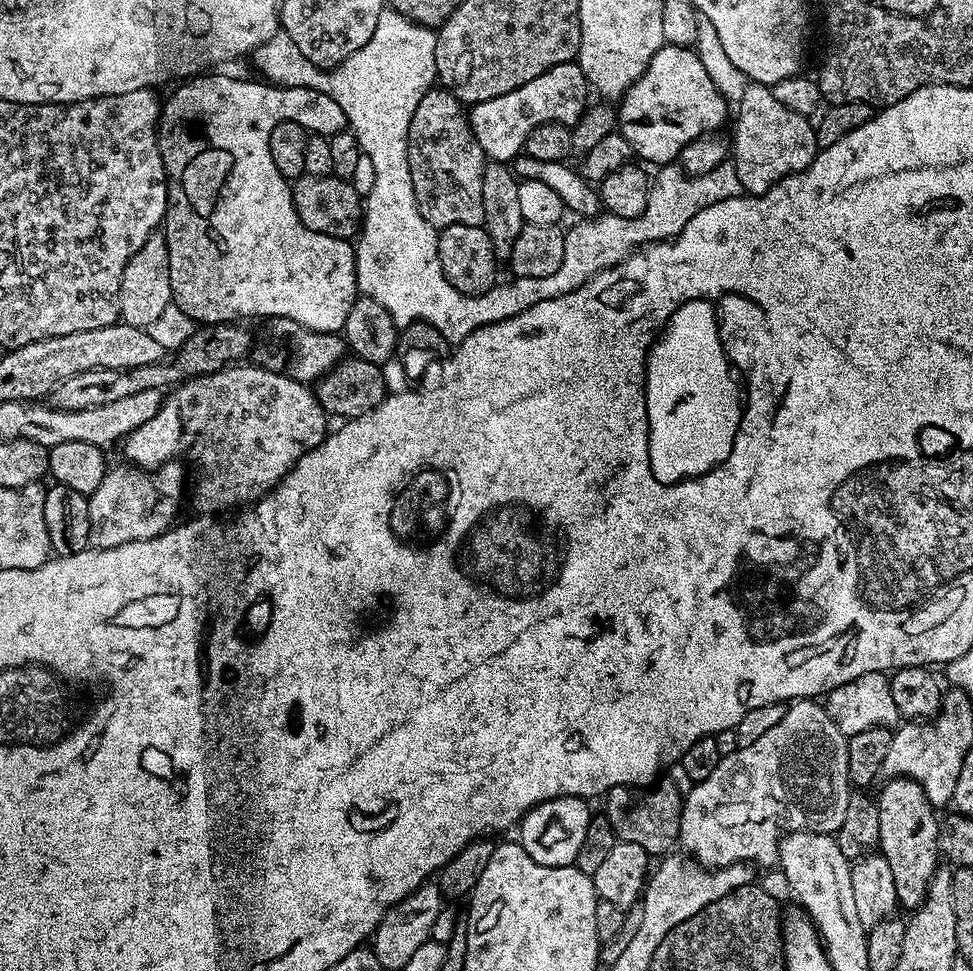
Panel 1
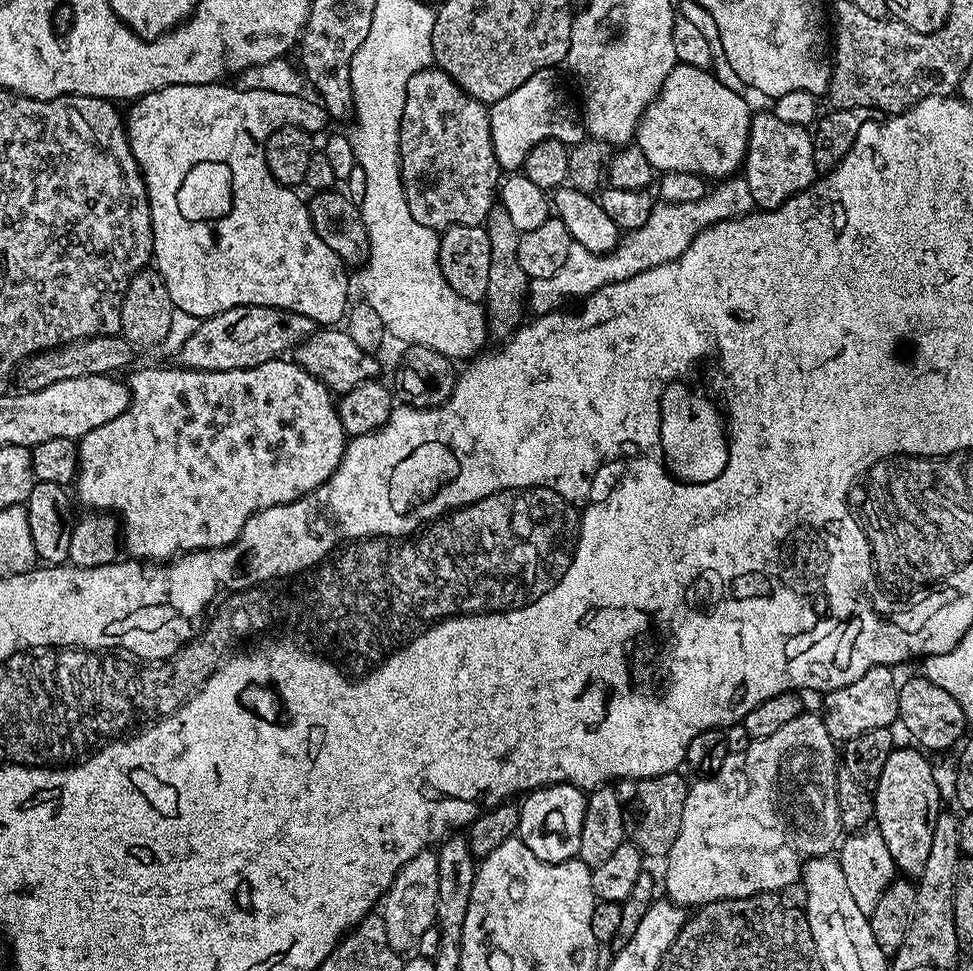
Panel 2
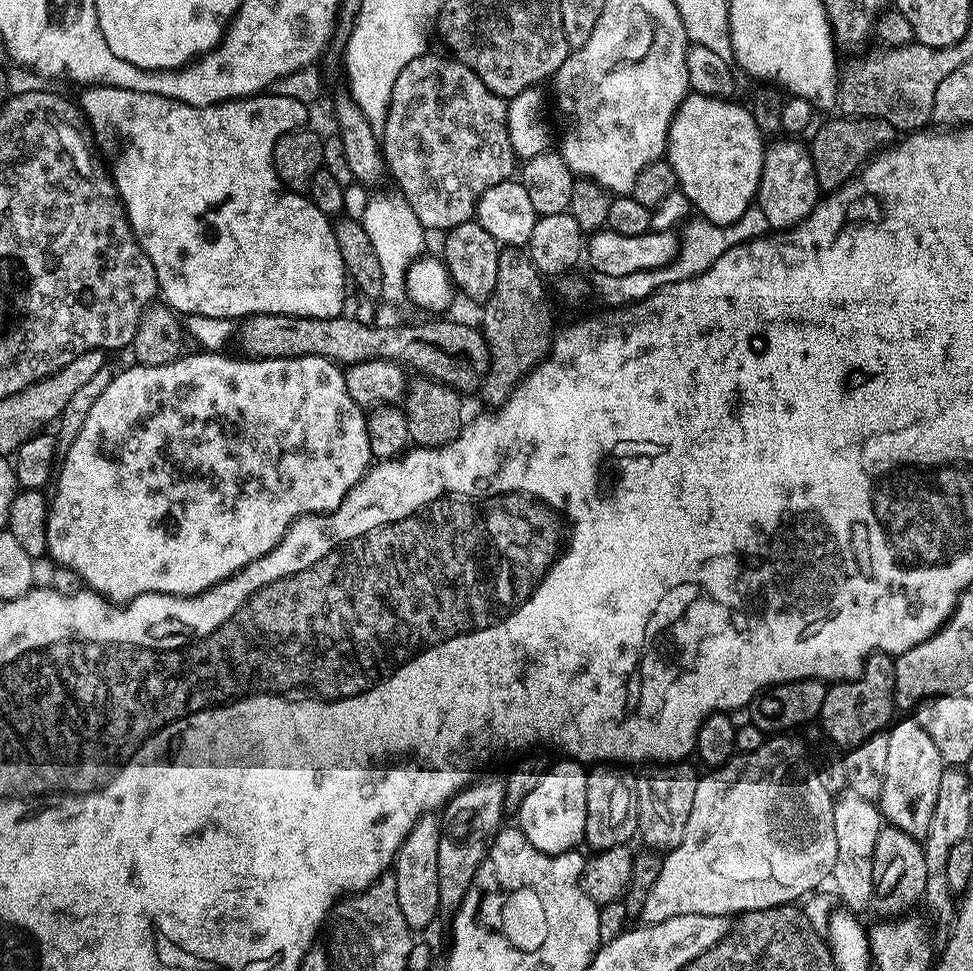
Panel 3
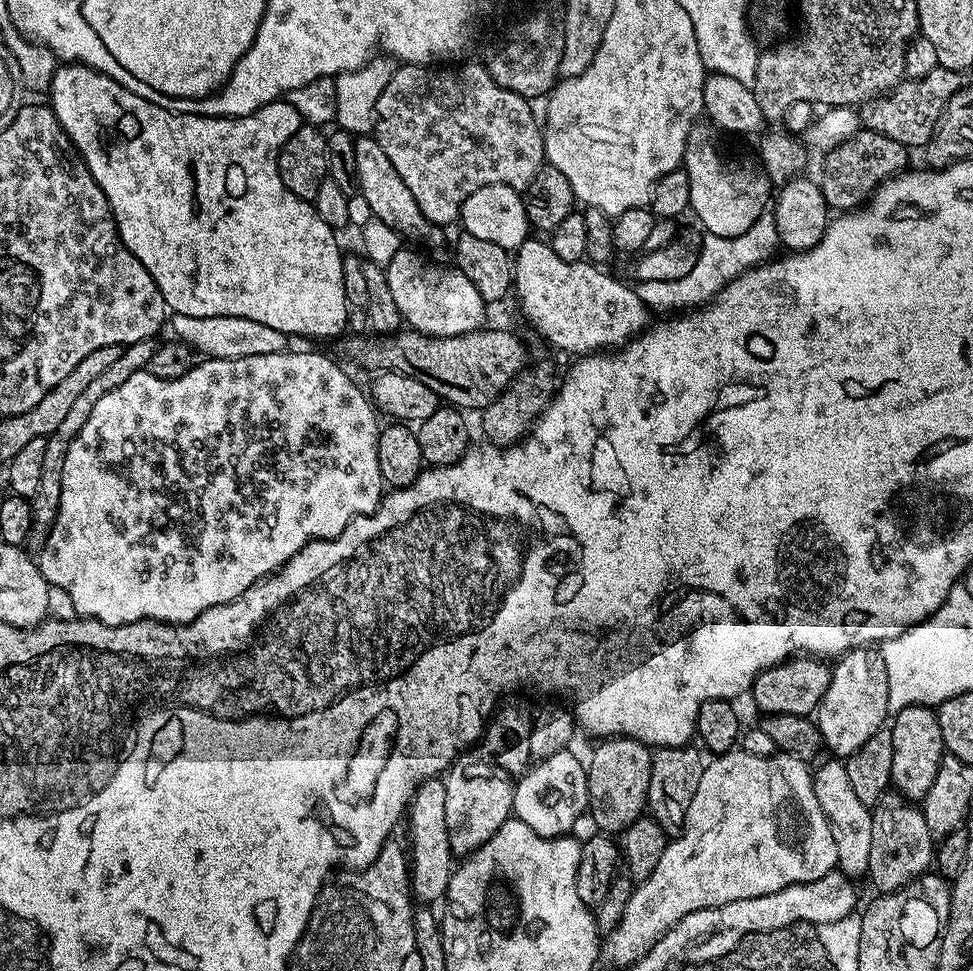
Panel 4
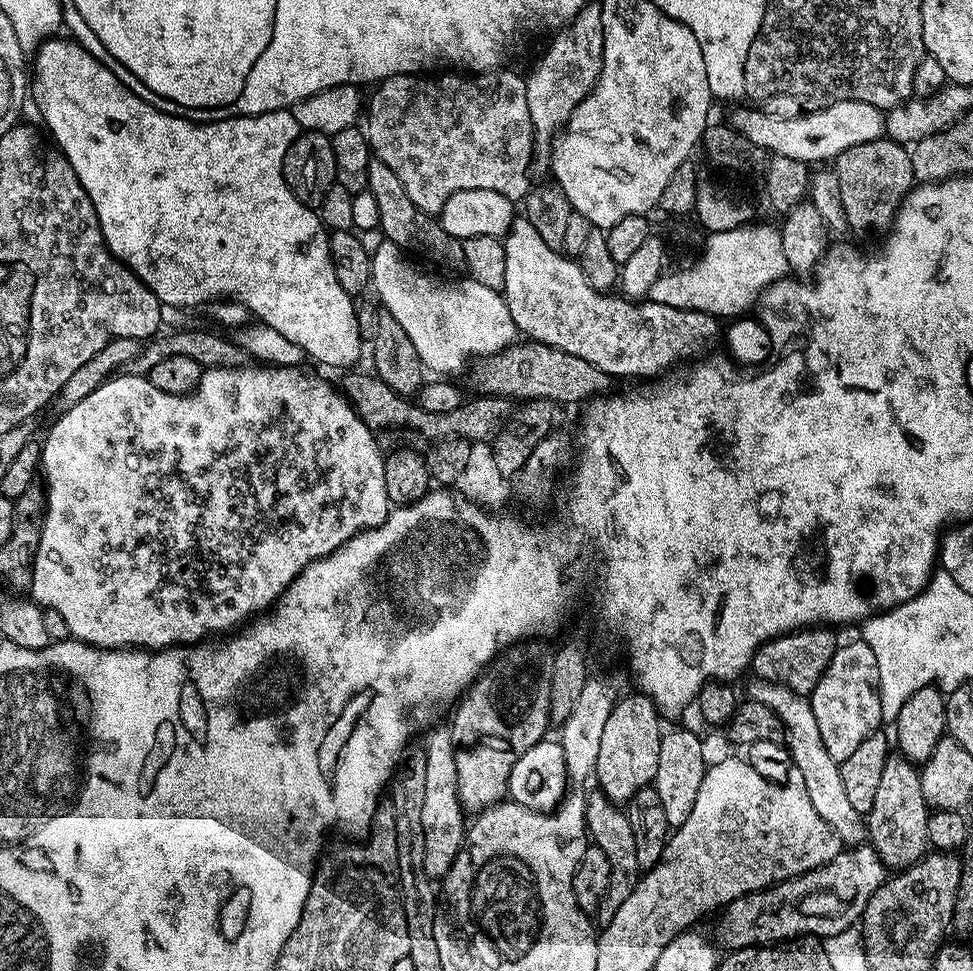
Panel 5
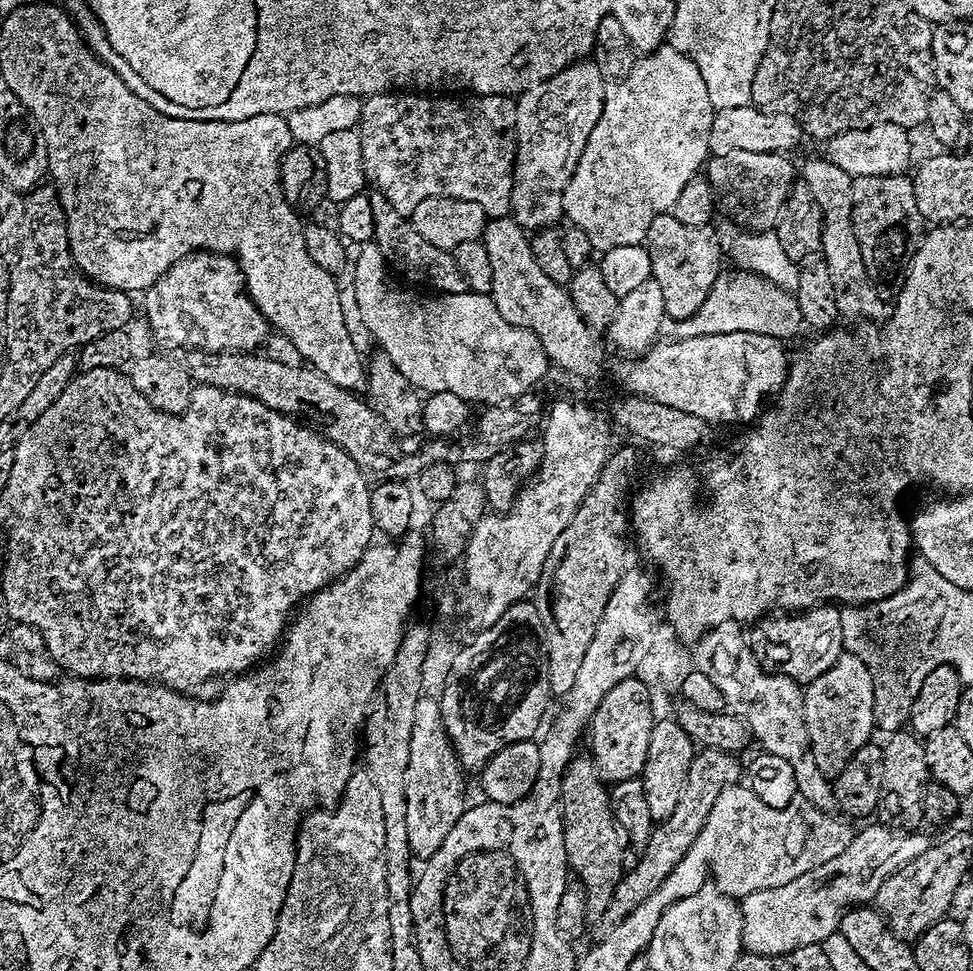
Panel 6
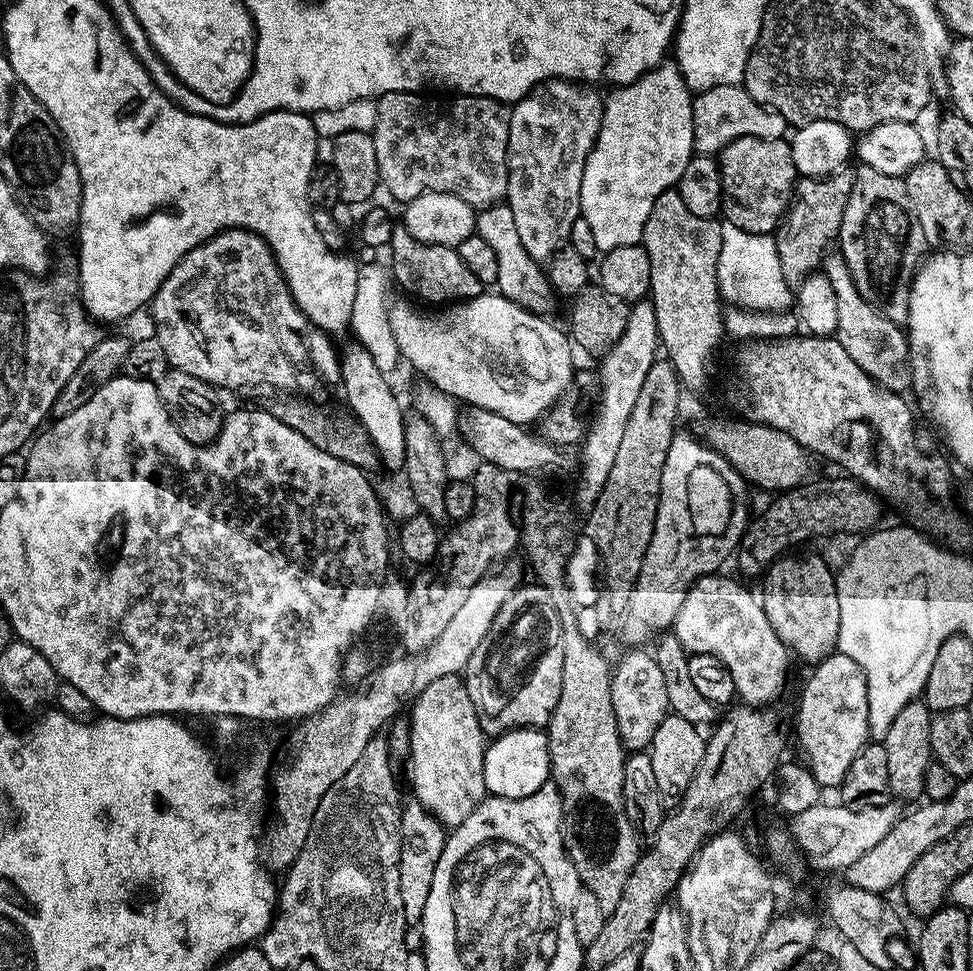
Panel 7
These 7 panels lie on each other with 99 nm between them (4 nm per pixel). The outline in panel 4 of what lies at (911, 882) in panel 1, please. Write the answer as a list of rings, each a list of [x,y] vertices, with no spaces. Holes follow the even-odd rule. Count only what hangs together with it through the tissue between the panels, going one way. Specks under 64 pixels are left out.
[[[915,704],[895,713],[896,724],[891,725],[894,742],[894,766],[891,787],[908,802],[923,801],[924,796],[934,786],[934,774],[938,774],[940,759],[946,755],[942,742],[942,730],[936,721],[936,713],[929,705]]]

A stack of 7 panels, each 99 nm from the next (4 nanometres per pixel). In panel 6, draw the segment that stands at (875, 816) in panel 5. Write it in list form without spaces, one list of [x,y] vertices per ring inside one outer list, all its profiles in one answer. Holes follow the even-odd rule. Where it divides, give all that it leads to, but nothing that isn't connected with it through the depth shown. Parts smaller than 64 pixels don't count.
[[[908,730],[891,733],[887,740],[888,744],[883,745],[879,819],[901,830],[919,829],[925,823],[924,794],[930,783],[930,765],[925,741]]]

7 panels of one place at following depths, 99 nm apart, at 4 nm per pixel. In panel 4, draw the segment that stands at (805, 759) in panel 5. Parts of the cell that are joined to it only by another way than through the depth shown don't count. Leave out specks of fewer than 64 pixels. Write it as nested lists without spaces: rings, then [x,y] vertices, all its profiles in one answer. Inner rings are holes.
[[[828,758],[828,761],[825,762],[824,765],[821,766],[820,769],[815,769],[812,785],[814,786],[814,794],[818,798],[818,806],[822,806],[822,810],[826,814],[826,818],[828,819],[828,825],[830,826],[830,830],[834,834],[834,846],[838,850],[838,858],[836,859],[839,871],[843,872],[845,876],[849,878],[857,878],[856,876],[864,876],[868,870],[868,863],[870,862],[870,830],[872,829],[872,813],[870,809],[862,802],[858,802],[858,798],[854,795],[854,790],[850,787],[850,774],[846,774],[846,770],[844,769],[844,764],[841,763],[839,759],[836,758]]]

